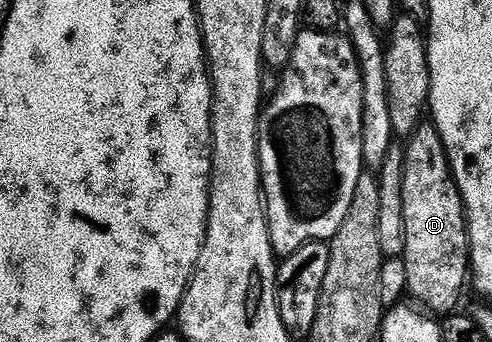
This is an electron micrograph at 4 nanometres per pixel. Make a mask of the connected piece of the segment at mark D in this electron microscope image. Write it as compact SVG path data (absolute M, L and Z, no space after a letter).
M421 125L407 136L404 150L404 172L401 175L402 213L404 214L405 249L402 256L406 265L407 294L417 299L417 304L425 303L432 313L444 311L452 313L460 303L464 283L470 279L470 248L468 246L468 221L464 213L464 202L456 188L452 170L448 168L448 154L440 140L435 126Z

